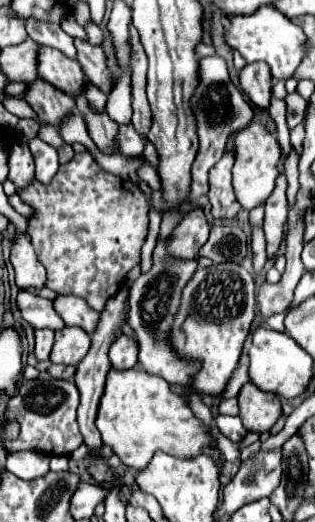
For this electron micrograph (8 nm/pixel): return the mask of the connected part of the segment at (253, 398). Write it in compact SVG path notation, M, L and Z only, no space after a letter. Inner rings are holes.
M247 382L239 390L239 416L247 430L265 432L281 416L279 396L273 392L265 392L255 384Z

